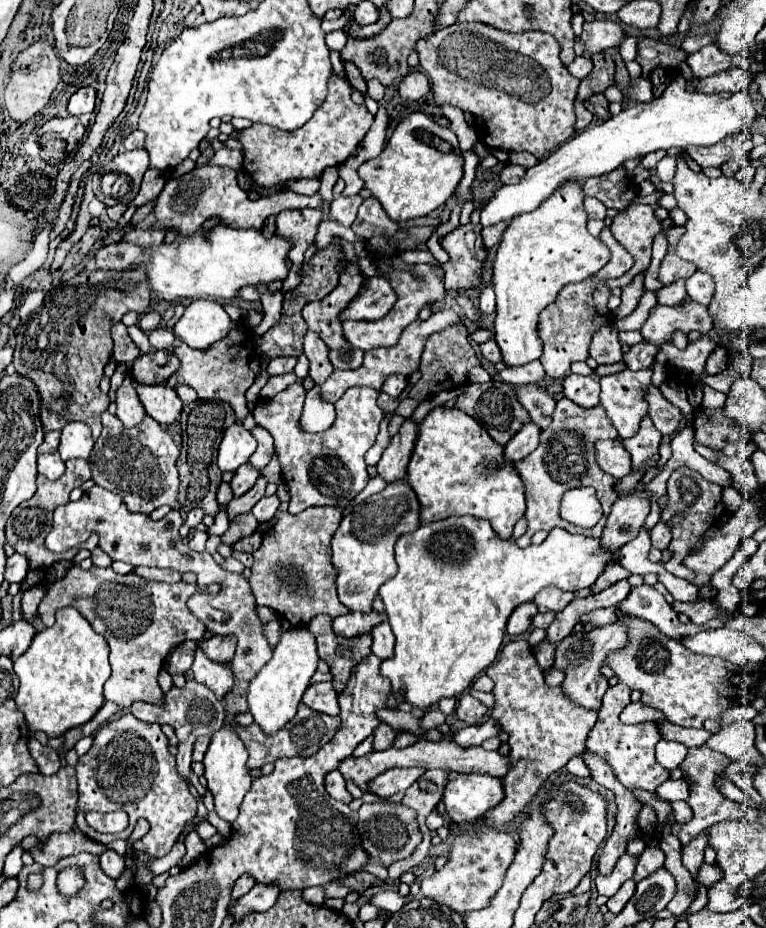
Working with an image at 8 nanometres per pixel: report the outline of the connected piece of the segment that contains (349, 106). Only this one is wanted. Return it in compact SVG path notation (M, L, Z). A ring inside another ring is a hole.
M337 74L331 76L327 90L329 94L313 118L295 132L279 132L277 128L261 128L261 124L253 124L241 132L231 134L231 138L241 142L243 168L259 186L269 188L287 180L319 178L325 168L343 164L359 146L373 124L373 116L365 106L357 106L351 100L351 86Z

